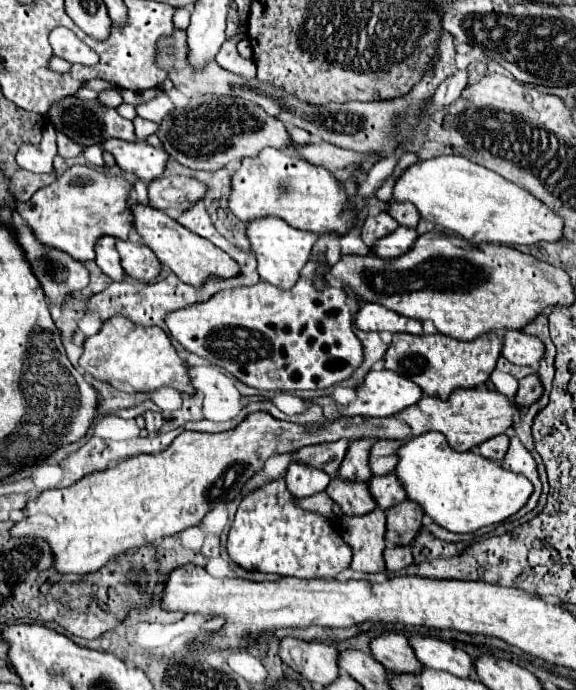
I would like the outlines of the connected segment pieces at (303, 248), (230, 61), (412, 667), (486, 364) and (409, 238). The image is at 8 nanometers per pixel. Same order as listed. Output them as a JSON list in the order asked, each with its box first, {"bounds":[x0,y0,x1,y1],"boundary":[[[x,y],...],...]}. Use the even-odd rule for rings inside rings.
[{"bounds":[247,218,329,290],"boundary":[[[259,218],[259,220],[249,222],[247,238],[251,242],[253,254],[257,256],[257,262],[259,262],[257,270],[259,270],[261,280],[265,280],[265,282],[269,282],[269,284],[273,284],[273,286],[277,286],[281,290],[283,288],[289,290],[291,286],[295,286],[303,266],[309,260],[315,260],[319,264],[317,278],[315,278],[315,288],[323,288],[329,264],[327,264],[327,260],[323,256],[313,254],[313,246],[315,246],[319,234],[309,234],[309,232],[303,232],[303,230],[295,230],[289,224],[285,224],[281,218]]]},{"bounds":[215,40,255,78],"boundary":[[[227,40],[221,46],[221,50],[215,56],[215,62],[233,74],[239,74],[243,78],[255,78],[255,64],[249,58],[241,58],[235,48],[235,42],[231,40]]]},{"bounds":[369,632,423,672],"boundary":[[[389,632],[389,634],[381,634],[381,636],[371,638],[369,648],[371,648],[373,658],[389,670],[417,672],[423,668],[419,664],[419,660],[415,658],[407,638],[399,632]]]},{"bounds":[383,334,501,400],"boundary":[[[393,334],[393,342],[383,356],[383,368],[415,382],[423,394],[447,400],[455,388],[475,388],[489,380],[501,352],[501,338],[483,334],[477,340],[463,342],[445,334]]]},{"bounds":[375,226,419,258],"boundary":[[[399,226],[397,236],[387,236],[375,242],[375,254],[381,258],[399,258],[413,248],[413,242],[419,238],[417,228]]]}]

